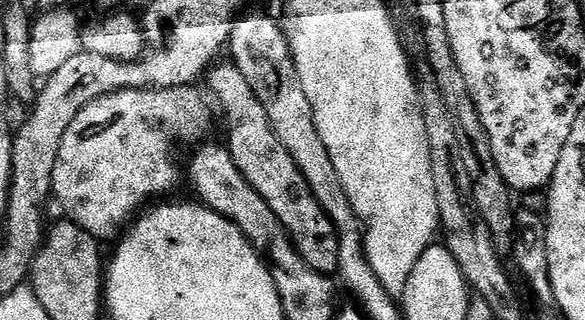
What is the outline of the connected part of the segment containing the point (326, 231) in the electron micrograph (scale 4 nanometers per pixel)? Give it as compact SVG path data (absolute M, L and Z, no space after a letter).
M224 61L209 69L206 75L207 93L210 98L212 93L211 101L218 110L220 105L221 112L228 114L226 145L234 164L238 164L238 172L242 172L242 176L250 180L250 188L254 188L254 192L258 192L258 196L262 196L262 200L270 204L274 216L278 216L284 230L292 237L294 248L298 256L302 256L304 263L319 274L335 275L340 269L340 241L336 235L336 226L322 204L318 204L314 192L310 192L310 184L306 184L306 176L298 172L294 156L290 156L290 152L282 148L278 136L274 136L274 128L270 128L266 108L262 108L262 100L254 96L254 88L246 84L246 76L242 76L242 72L231 61Z

